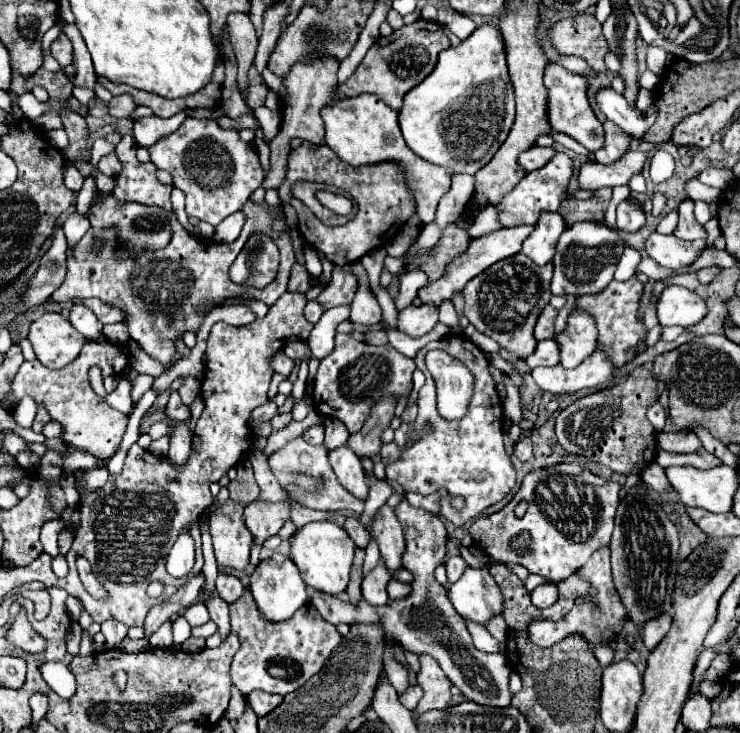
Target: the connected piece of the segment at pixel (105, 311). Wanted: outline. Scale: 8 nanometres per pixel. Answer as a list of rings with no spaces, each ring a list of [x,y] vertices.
[[[89,298],[89,300],[73,300],[73,304],[81,304],[87,306],[95,312],[95,316],[99,318],[101,324],[113,324],[113,322],[123,322],[123,312],[97,300],[97,298]]]

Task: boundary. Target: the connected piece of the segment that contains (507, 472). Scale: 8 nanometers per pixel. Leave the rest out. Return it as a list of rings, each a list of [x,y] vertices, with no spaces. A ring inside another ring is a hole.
[[[449,336],[437,342],[429,342],[425,344],[417,356],[415,356],[415,364],[419,370],[423,370],[426,374],[425,386],[419,390],[419,398],[417,398],[417,420],[412,424],[402,423],[395,430],[394,442],[406,445],[408,434],[415,428],[425,428],[431,426],[431,430],[427,434],[421,434],[401,456],[399,462],[387,466],[387,480],[389,482],[397,482],[405,492],[415,492],[421,496],[429,496],[435,494],[439,490],[445,490],[447,494],[457,494],[465,498],[465,508],[463,512],[455,512],[449,504],[449,496],[441,496],[439,504],[441,504],[441,516],[451,520],[455,526],[463,526],[469,520],[477,518],[485,508],[489,508],[491,504],[503,500],[511,488],[515,486],[515,468],[511,462],[511,456],[505,452],[503,446],[503,434],[501,434],[501,426],[503,426],[503,408],[501,408],[501,400],[497,396],[495,390],[495,380],[489,372],[489,360],[485,358],[485,354],[467,338],[463,336]],[[429,350],[445,350],[451,356],[459,358],[473,374],[475,374],[475,394],[469,406],[469,412],[455,422],[447,422],[443,418],[431,418],[431,412],[437,412],[435,408],[435,382],[425,368],[425,354]],[[471,354],[475,354],[475,364],[467,364],[471,362]],[[497,412],[497,428],[495,428],[495,420],[493,414]]]

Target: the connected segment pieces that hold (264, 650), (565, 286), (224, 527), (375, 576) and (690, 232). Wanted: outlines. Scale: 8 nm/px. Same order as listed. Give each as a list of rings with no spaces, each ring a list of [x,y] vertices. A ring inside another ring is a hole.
[[[243,592],[241,600],[229,604],[229,616],[231,630],[241,640],[241,648],[233,656],[229,672],[233,686],[243,694],[263,690],[269,694],[285,696],[297,690],[321,670],[329,654],[337,648],[337,644],[341,644],[341,634],[337,628],[323,620],[323,616],[311,604],[301,606],[289,620],[271,624],[259,614],[257,606],[253,604],[253,596],[249,592]]]
[[[577,222],[571,228],[567,228],[557,244],[557,252],[553,258],[555,274],[551,280],[551,292],[557,296],[565,294],[593,294],[605,288],[613,280],[613,272],[617,266],[617,260],[623,252],[623,238],[619,232],[609,230],[605,224],[597,222]]]
[[[225,502],[221,504],[221,508],[213,508],[213,520],[209,520],[209,526],[213,536],[215,558],[221,568],[233,566],[243,570],[249,562],[249,548],[253,544],[253,536],[249,536],[249,528],[245,528],[245,522],[241,520],[241,516],[243,516],[243,504],[239,502]]]
[[[379,560],[379,564],[373,568],[373,572],[369,572],[361,584],[361,592],[363,592],[363,598],[371,604],[371,606],[385,606],[389,602],[389,596],[387,596],[387,582],[389,582],[389,572],[387,572],[387,566],[383,564],[383,560]]]
[[[683,200],[679,204],[679,224],[675,228],[675,236],[681,238],[681,240],[697,240],[697,238],[707,238],[707,230],[703,224],[699,224],[695,220],[695,214],[693,214],[693,200]]]

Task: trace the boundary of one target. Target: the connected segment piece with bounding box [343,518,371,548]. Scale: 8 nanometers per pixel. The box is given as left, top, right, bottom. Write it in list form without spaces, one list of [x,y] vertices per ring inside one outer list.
[[[347,518],[345,520],[345,532],[355,540],[355,546],[359,546],[359,548],[365,548],[367,544],[369,544],[369,540],[371,540],[371,536],[369,536],[369,532],[365,530],[365,526],[357,520],[357,518]]]

